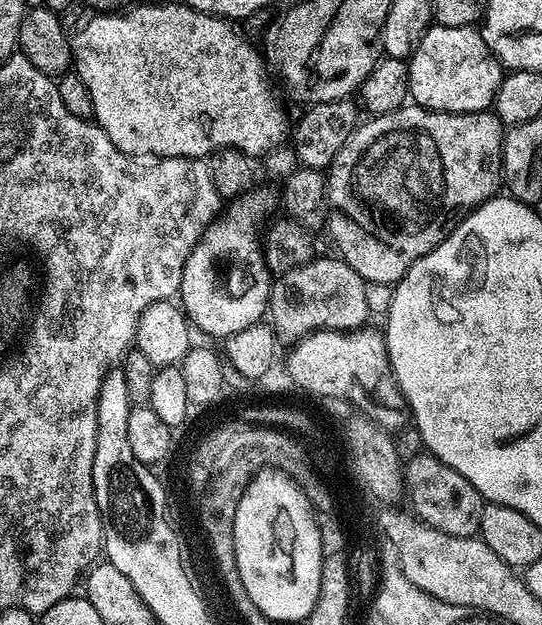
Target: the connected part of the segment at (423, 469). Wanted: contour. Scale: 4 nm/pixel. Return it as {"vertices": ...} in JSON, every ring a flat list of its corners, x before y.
{"vertices":[[421,456,408,463,405,470,406,483,413,485,411,498,417,501,416,517,439,532,452,537,474,537,481,528,481,493,455,468,443,464,435,457]]}

